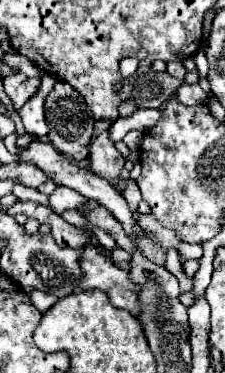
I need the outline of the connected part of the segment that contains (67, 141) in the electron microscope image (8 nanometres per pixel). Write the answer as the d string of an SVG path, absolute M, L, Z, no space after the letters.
M55 82L51 94L45 100L45 120L49 124L49 142L61 152L75 160L85 160L89 156L89 140L93 136L93 116L83 96L67 82Z

